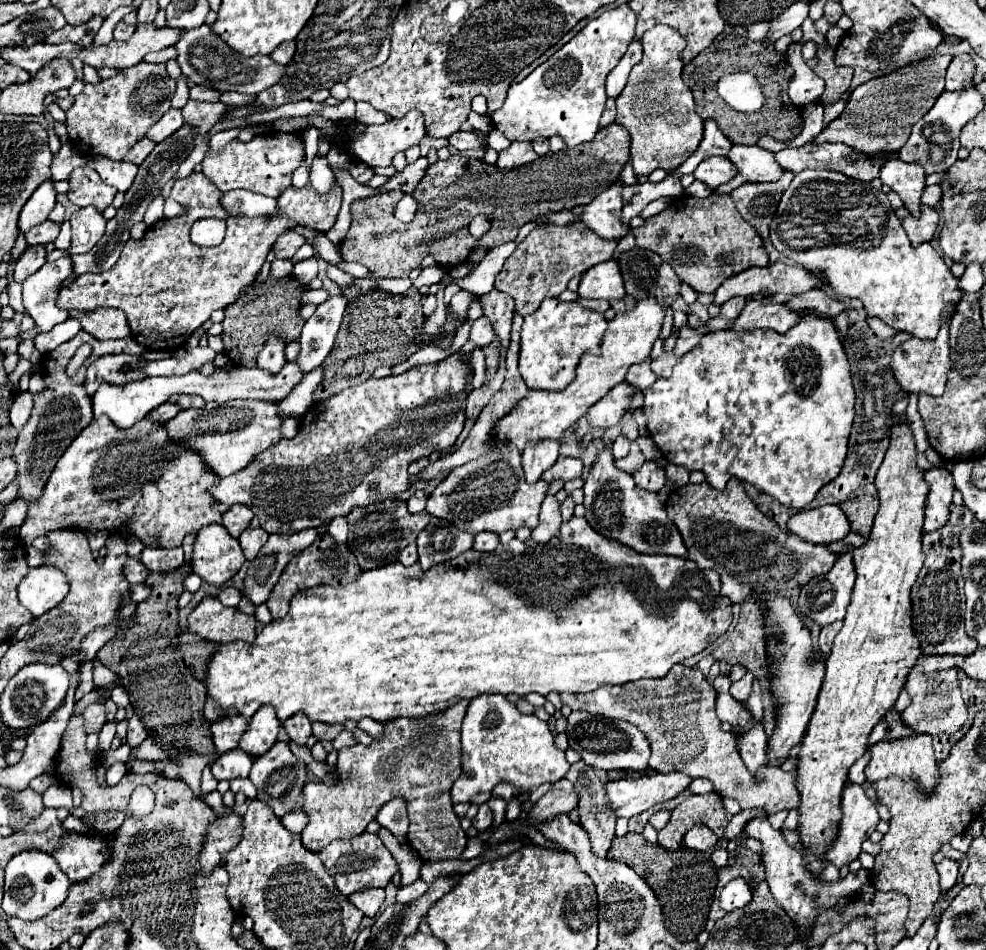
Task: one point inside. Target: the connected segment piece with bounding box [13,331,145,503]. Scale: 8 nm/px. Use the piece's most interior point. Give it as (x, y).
(62, 409)

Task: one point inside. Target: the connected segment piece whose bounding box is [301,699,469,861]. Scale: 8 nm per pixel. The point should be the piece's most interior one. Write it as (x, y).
(418, 759)

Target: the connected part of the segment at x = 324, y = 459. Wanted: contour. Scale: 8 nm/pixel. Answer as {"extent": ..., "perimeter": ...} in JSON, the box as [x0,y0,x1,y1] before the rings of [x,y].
{"extent":[211,349,471,533],"perimeter":[[[457,349],[455,353],[451,353],[447,359],[439,361],[439,363],[431,363],[431,365],[421,365],[421,367],[413,367],[409,369],[407,373],[403,375],[397,375],[397,377],[383,377],[383,379],[367,379],[365,383],[361,385],[355,385],[355,387],[347,387],[343,389],[339,395],[333,395],[329,397],[327,401],[319,401],[315,405],[311,405],[311,409],[301,417],[301,425],[299,425],[299,433],[295,439],[283,439],[279,441],[275,447],[259,453],[253,463],[245,469],[241,469],[239,473],[235,475],[229,475],[229,477],[223,477],[221,481],[217,481],[211,489],[211,495],[219,501],[219,503],[225,503],[225,505],[233,505],[233,503],[241,503],[241,505],[247,505],[249,509],[255,509],[257,511],[257,517],[261,521],[261,527],[269,533],[299,533],[303,529],[317,529],[325,523],[329,523],[331,519],[339,517],[339,515],[347,515],[353,507],[361,505],[369,505],[369,503],[375,503],[375,501],[383,501],[383,499],[389,499],[389,497],[397,497],[399,493],[407,491],[411,487],[411,481],[409,481],[409,465],[413,461],[419,461],[423,457],[429,457],[433,451],[445,451],[449,447],[455,445],[457,437],[461,435],[463,431],[463,425],[465,425],[465,397],[469,395],[469,385],[467,385],[467,377],[471,373],[471,365],[467,363],[467,357],[461,353],[461,349]]]}

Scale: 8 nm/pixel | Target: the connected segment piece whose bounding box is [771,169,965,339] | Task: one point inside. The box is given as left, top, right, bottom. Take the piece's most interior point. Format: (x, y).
(827, 221)

